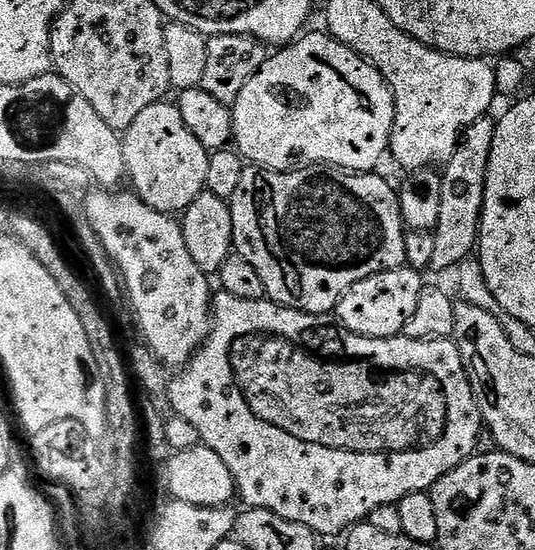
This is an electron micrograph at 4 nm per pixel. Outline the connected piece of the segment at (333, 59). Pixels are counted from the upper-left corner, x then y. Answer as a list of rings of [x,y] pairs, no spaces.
[[[307,31],[299,35],[293,42],[279,47],[275,54],[267,55],[264,66],[256,70],[256,74],[248,81],[248,86],[240,90],[240,98],[232,106],[234,118],[234,135],[232,137],[233,147],[239,156],[256,168],[267,168],[273,172],[293,172],[303,166],[333,166],[348,172],[369,172],[377,169],[377,164],[381,162],[382,155],[387,155],[390,146],[390,135],[394,125],[394,96],[390,93],[390,88],[386,85],[386,79],[382,77],[360,54],[356,54],[348,46],[344,46],[340,41],[325,31]]]

